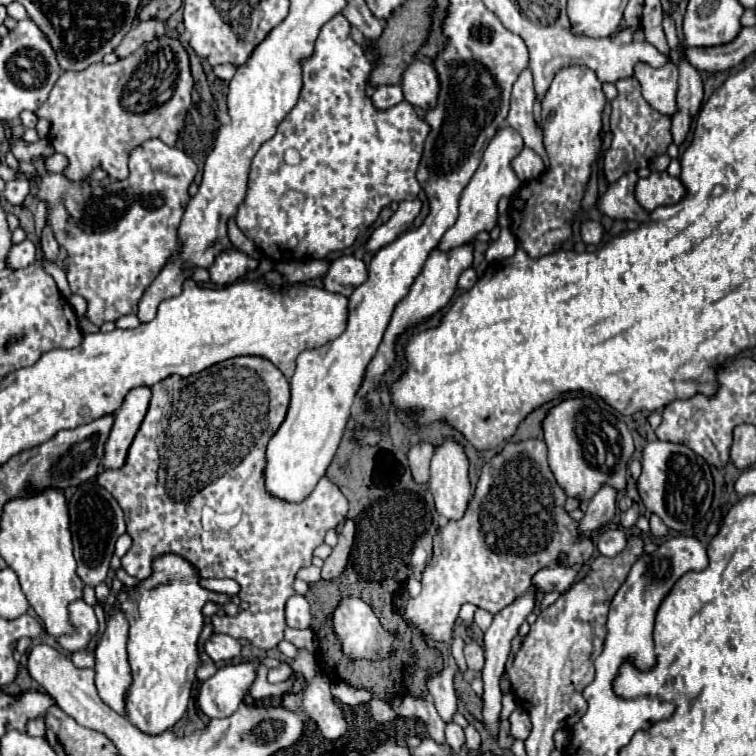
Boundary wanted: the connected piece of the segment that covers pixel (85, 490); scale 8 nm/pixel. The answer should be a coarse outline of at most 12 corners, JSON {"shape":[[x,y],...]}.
{"shape":[[96,479],[72,495],[76,573],[96,587],[126,531],[122,509]]}

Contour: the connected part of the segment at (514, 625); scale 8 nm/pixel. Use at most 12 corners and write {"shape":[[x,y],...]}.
{"shape":[[534,587],[494,615],[484,633],[482,723],[500,725],[500,677],[510,641],[534,609]]}

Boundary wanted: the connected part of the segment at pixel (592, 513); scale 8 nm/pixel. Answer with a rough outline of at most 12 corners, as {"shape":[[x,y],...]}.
{"shape":[[602,485],[580,521],[584,535],[614,517],[618,491]]}

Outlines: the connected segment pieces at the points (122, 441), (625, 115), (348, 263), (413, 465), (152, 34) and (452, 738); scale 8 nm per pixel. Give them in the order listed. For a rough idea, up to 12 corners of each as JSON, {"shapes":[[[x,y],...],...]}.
{"shapes":[[[138,387],[116,411],[100,471],[120,469],[146,415],[150,389]],[[636,77],[616,81],[604,175],[648,167],[672,143]],[[362,259],[332,261],[324,289],[350,297],[368,279]],[[432,445],[410,447],[408,463],[416,483],[428,481]],[[142,21],[116,47],[118,57],[134,53],[158,37],[160,21]],[[446,723],[446,741],[458,753],[464,745],[464,731]]]}

